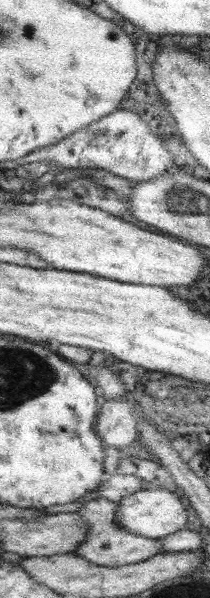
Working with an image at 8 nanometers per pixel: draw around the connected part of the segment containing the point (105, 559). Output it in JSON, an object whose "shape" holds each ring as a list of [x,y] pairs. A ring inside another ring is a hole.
{"shape":[[[98,497],[96,500],[93,499],[85,502],[84,507],[77,513],[81,514],[86,522],[89,522],[90,530],[85,541],[80,543],[75,555],[84,557],[94,564],[112,568],[141,563],[164,551],[159,539],[145,537],[122,528],[117,519],[118,507],[120,507],[119,502],[111,501],[104,497]]]}

